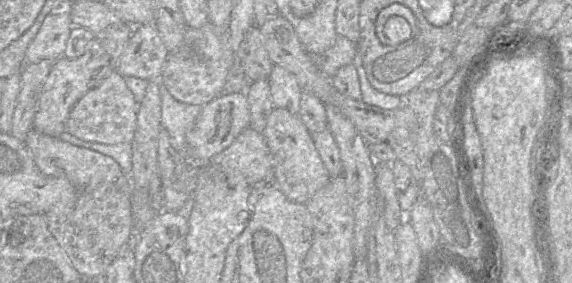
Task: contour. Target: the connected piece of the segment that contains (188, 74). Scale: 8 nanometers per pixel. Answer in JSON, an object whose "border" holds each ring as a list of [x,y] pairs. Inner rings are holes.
{"border":[[[210,23],[201,28],[187,27],[181,45],[169,52],[159,82],[179,102],[203,106],[220,96],[230,72],[233,70],[233,52],[226,29],[217,29]]]}

